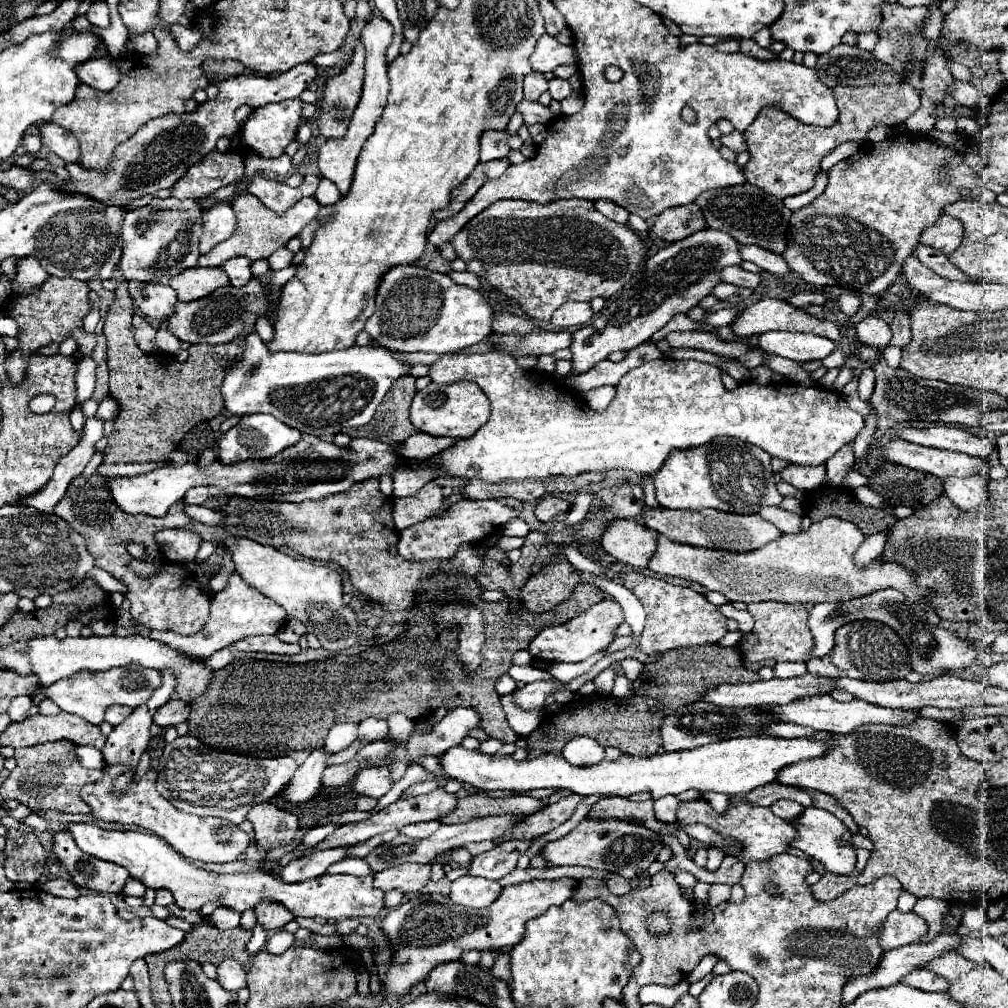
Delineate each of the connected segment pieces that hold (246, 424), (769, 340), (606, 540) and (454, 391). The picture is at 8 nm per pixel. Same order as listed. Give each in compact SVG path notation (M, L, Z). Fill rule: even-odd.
M270 415L240 417L238 425L234 425L230 431L226 431L224 437L220 439L218 457L224 463L234 463L234 461L242 461L242 459L268 459L268 457L274 457L276 453L280 453L282 449L294 445L300 439L300 435L302 433L298 433L296 429L284 425L282 421L278 421L276 417L270 417Z
M770 331L758 337L758 347L766 353L804 363L826 357L830 351L834 351L834 341L811 333Z
M614 519L606 525L600 547L616 561L646 569L648 559L656 549L656 531L640 525L638 521Z
M430 383L426 389L418 391L412 407L410 407L410 421L416 425L418 431L430 433L434 437L456 437L466 439L474 435L490 417L490 401L484 391L476 383L450 383L438 385Z

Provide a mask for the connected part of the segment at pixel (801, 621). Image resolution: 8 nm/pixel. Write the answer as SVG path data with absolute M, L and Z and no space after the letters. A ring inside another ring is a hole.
M760 601L760 603L750 603L746 607L754 615L754 633L758 633L758 645L744 653L744 659L754 663L754 661L810 661L810 653L814 651L814 639L812 633L806 625L808 611L802 603L776 603L776 601Z

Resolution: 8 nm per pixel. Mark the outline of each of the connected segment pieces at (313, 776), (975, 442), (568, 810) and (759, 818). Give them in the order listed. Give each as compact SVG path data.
M314 749L310 751L308 759L300 765L296 777L290 781L290 785L282 791L282 797L286 797L292 803L304 803L312 799L320 789L320 779L324 773L324 767L328 765L330 753L326 749Z
M934 425L926 429L912 429L912 427L902 427L898 429L898 437L916 445L924 447L936 447L936 449L948 449L948 451L958 451L974 457L988 457L994 449L994 443L986 437L976 437L962 427L954 425Z
M578 793L562 797L558 803L552 803L548 807L544 807L540 813L526 817L526 821L522 821L522 825L512 831L512 839L532 839L532 837L540 837L540 835L552 831L554 827L568 821L584 799L586 797L582 797Z
M696 799L696 801L684 801L678 807L676 819L682 823L704 823L710 829L726 835L728 839L738 839L744 847L744 851L740 853L738 859L742 859L744 863L752 861L752 859L768 859L772 855L778 853L786 853L790 849L790 841L794 839L796 831L790 823L782 821L780 817L774 817L774 813L768 807L752 807L748 803L738 803L738 805L730 805L728 811L724 815L718 815L712 811L710 803L704 799Z

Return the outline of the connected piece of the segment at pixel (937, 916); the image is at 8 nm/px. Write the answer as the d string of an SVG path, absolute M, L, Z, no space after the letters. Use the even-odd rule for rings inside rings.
M922 897L916 901L914 905L914 913L920 915L922 919L928 921L929 930L922 938L921 942L927 943L936 938L942 931L942 921L944 915L950 911L948 903L942 899L934 899L934 897Z

